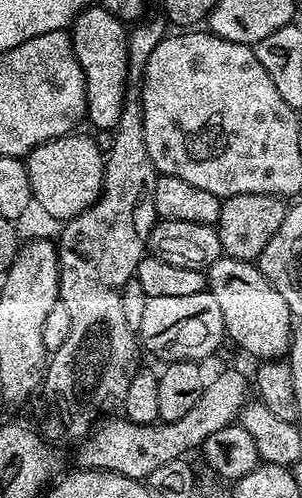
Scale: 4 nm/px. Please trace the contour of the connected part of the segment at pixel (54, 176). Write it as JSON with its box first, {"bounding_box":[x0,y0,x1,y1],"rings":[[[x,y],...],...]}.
{"bounding_box":[25,133,104,218],"rings":[[[79,133],[49,140],[33,148],[25,158],[34,205],[40,206],[51,218],[75,218],[97,202],[103,192],[104,151],[99,151],[93,139]]]}

